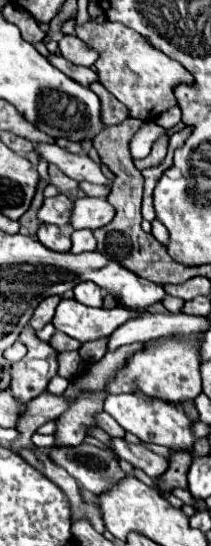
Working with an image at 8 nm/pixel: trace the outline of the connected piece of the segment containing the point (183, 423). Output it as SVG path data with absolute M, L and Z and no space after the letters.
M109 394L103 402L105 412L109 412L127 432L133 432L139 440L145 442L155 442L167 448L185 448L191 450L195 438L189 430L189 424L193 422L191 418L187 418L187 414L181 408L175 408L163 400L153 400L147 402L141 396L135 394Z

